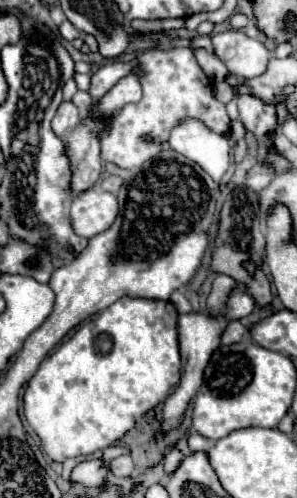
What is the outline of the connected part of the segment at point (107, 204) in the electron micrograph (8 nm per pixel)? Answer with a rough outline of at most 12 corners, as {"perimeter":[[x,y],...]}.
{"perimeter":[[89,188],[71,202],[73,230],[93,238],[117,216],[111,192]]}

